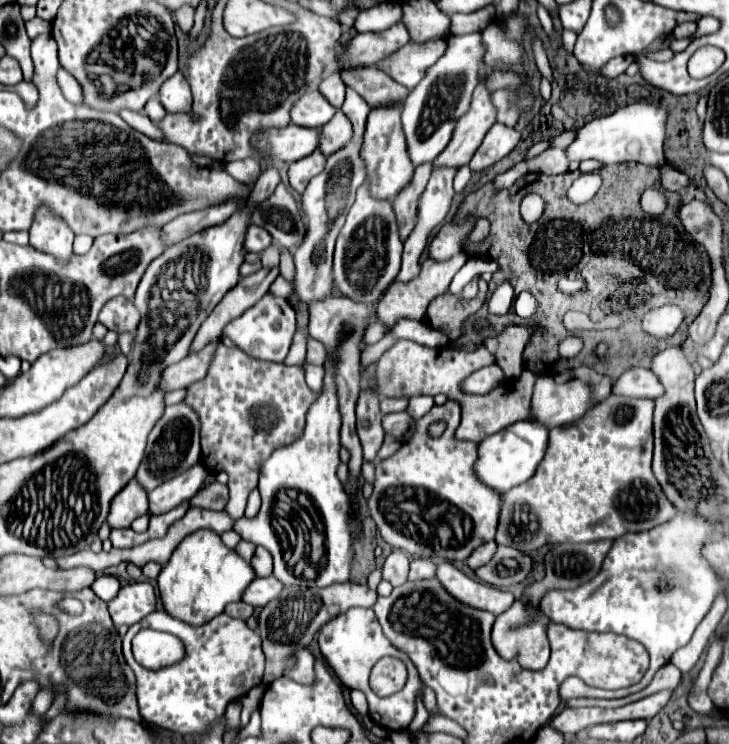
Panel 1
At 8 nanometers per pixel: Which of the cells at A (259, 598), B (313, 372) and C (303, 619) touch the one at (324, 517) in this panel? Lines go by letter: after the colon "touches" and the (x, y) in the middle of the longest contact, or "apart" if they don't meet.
A: touches (279, 580)
B: touches (323, 378)
C: touches (317, 585)

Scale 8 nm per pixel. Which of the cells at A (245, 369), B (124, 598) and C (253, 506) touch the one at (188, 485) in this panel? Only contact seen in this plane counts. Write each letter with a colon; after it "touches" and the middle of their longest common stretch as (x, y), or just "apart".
A: touches (204, 467)
B: apart
C: apart

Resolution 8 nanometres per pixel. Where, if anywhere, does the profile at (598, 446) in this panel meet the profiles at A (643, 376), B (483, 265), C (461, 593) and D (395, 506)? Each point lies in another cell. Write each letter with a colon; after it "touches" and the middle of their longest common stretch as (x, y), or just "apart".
A: touches (631, 396)
B: apart
C: touches (492, 585)
D: touches (498, 516)

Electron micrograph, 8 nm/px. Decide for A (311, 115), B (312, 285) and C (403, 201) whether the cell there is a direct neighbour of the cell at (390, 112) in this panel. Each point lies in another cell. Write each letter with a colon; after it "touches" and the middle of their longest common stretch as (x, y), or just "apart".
A: apart
B: touches (361, 144)
C: touches (405, 185)

